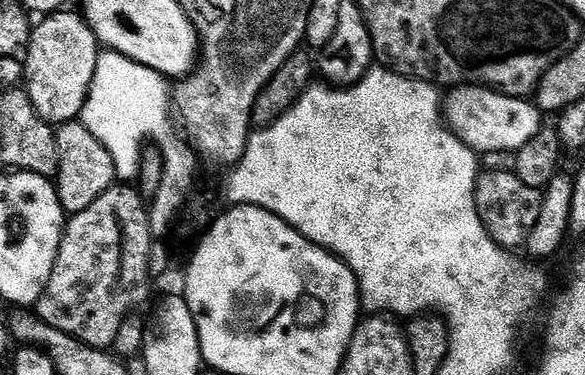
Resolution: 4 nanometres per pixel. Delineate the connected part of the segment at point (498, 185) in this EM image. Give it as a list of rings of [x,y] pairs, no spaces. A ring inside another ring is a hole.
[[[506,169],[479,172],[473,182],[474,202],[490,238],[503,249],[514,251],[517,250],[517,245],[518,248],[525,246],[532,227],[536,227],[544,193],[541,189],[528,187],[528,183],[524,183],[524,179],[520,179],[517,173]]]

